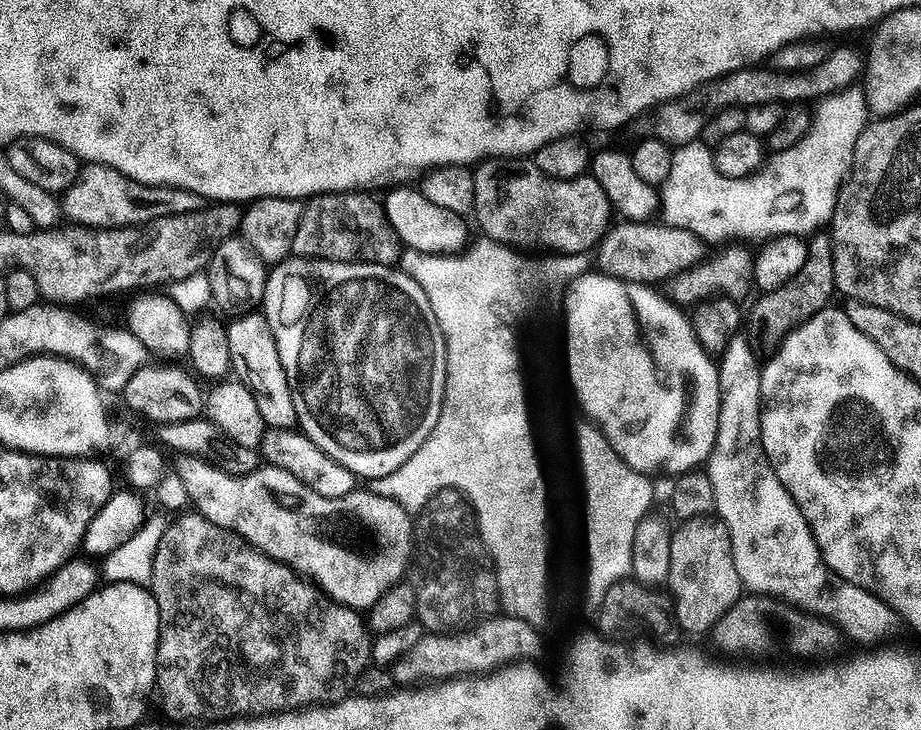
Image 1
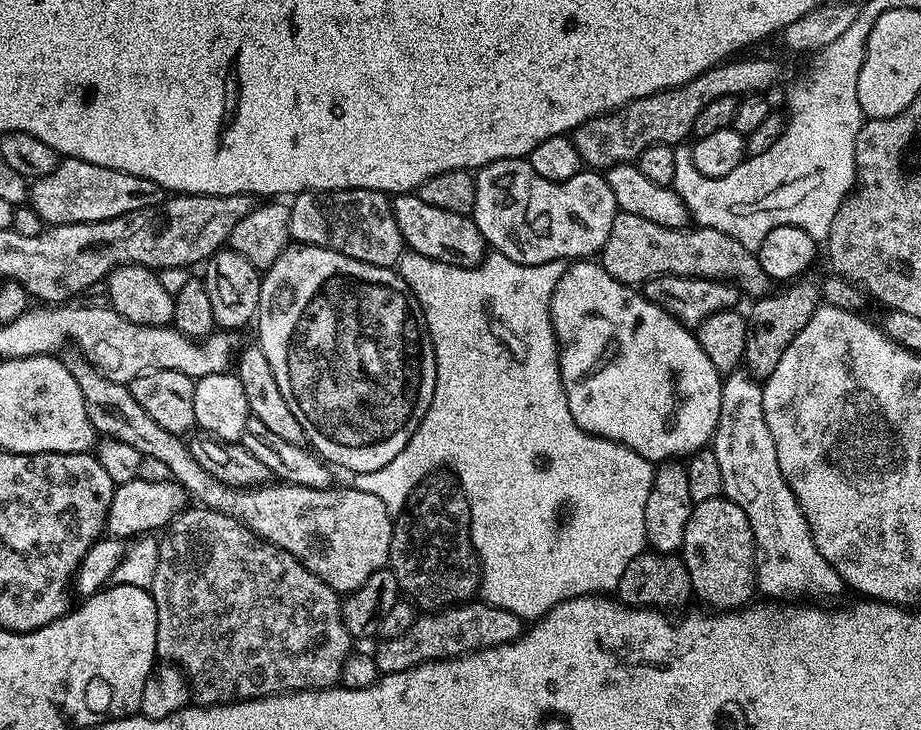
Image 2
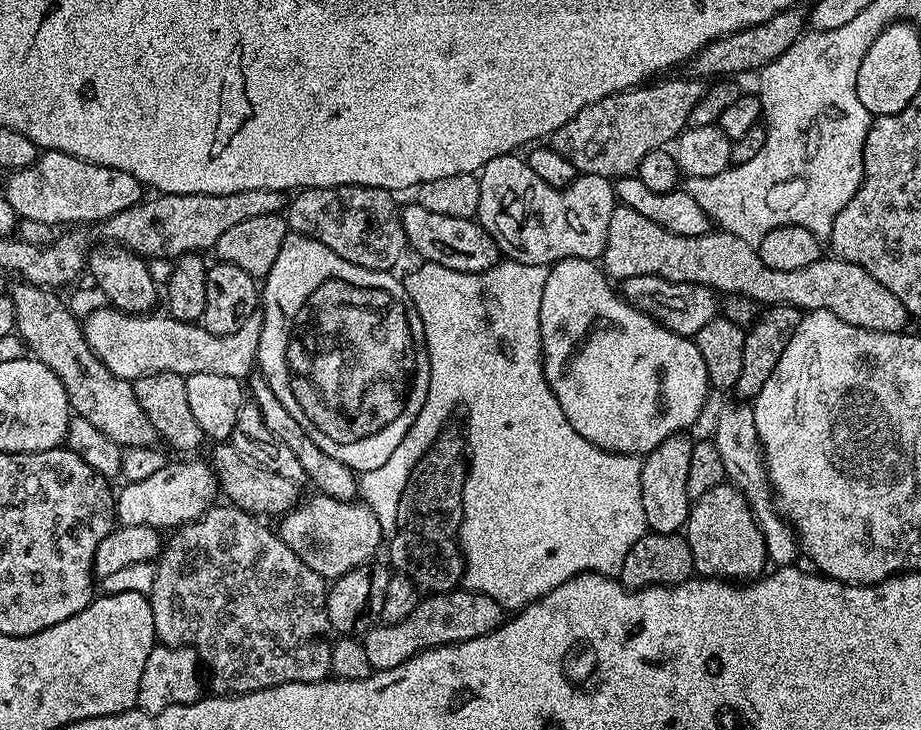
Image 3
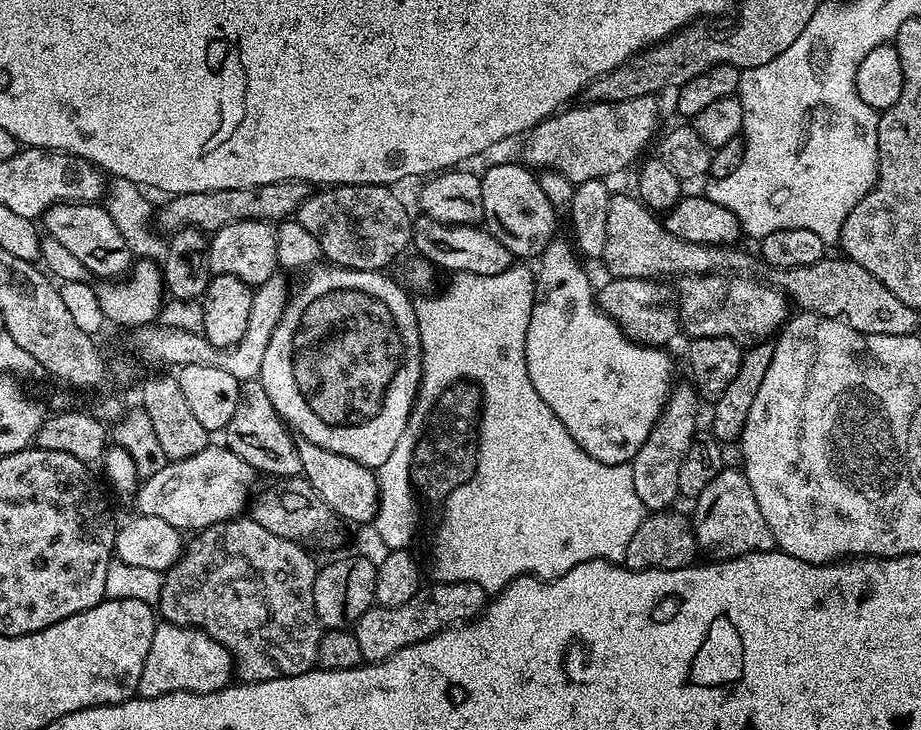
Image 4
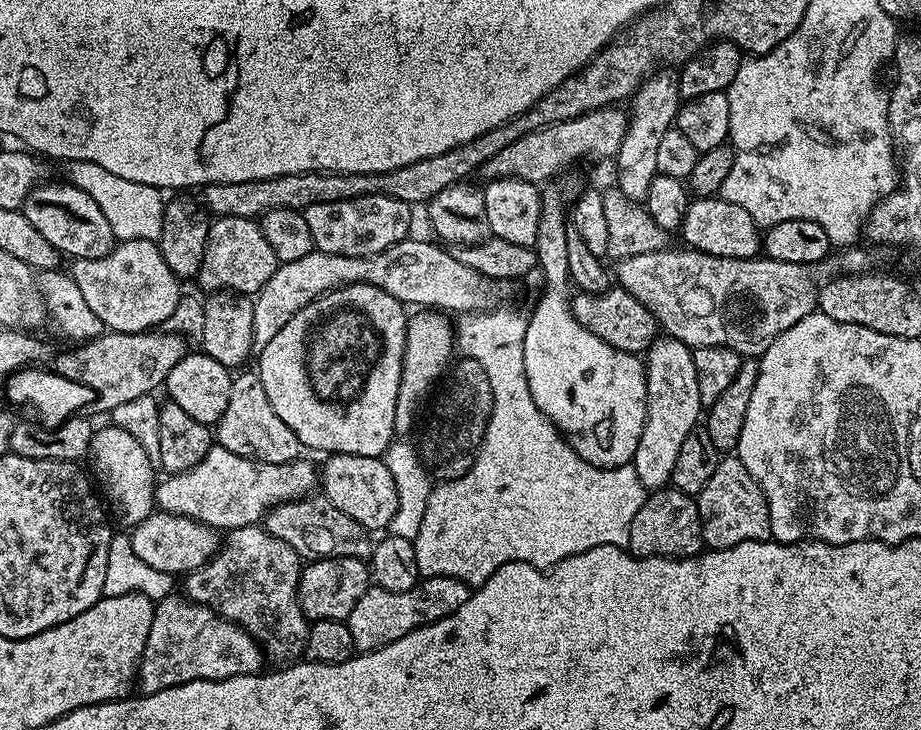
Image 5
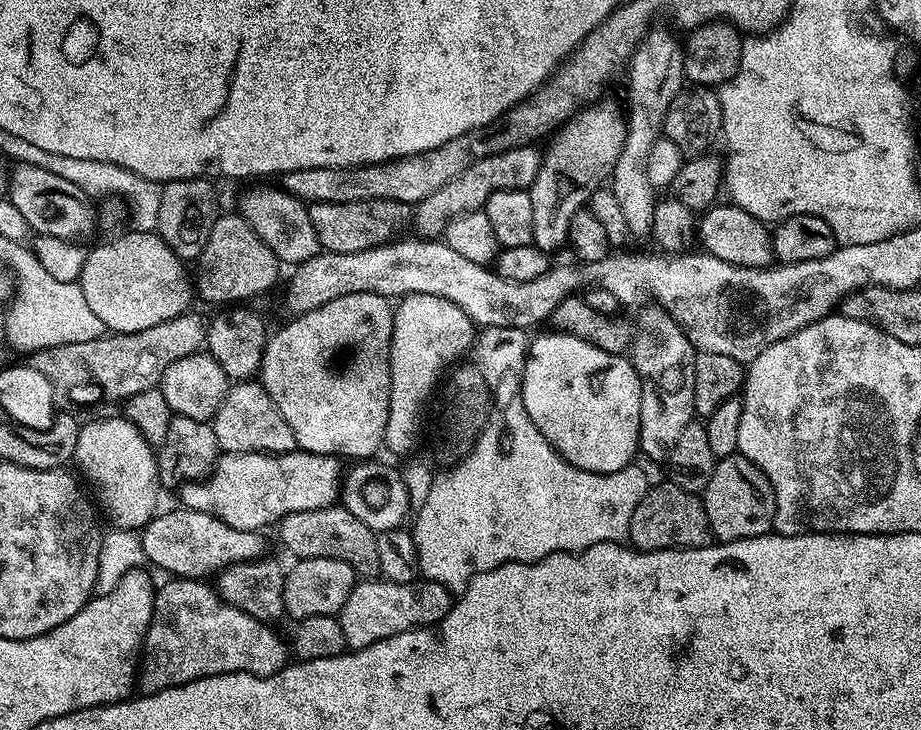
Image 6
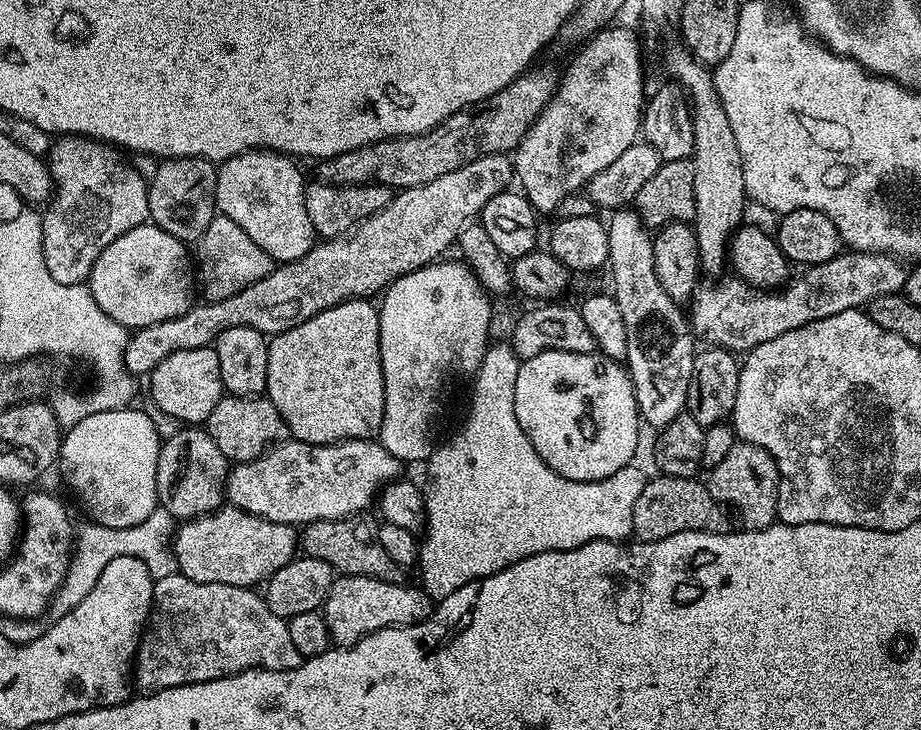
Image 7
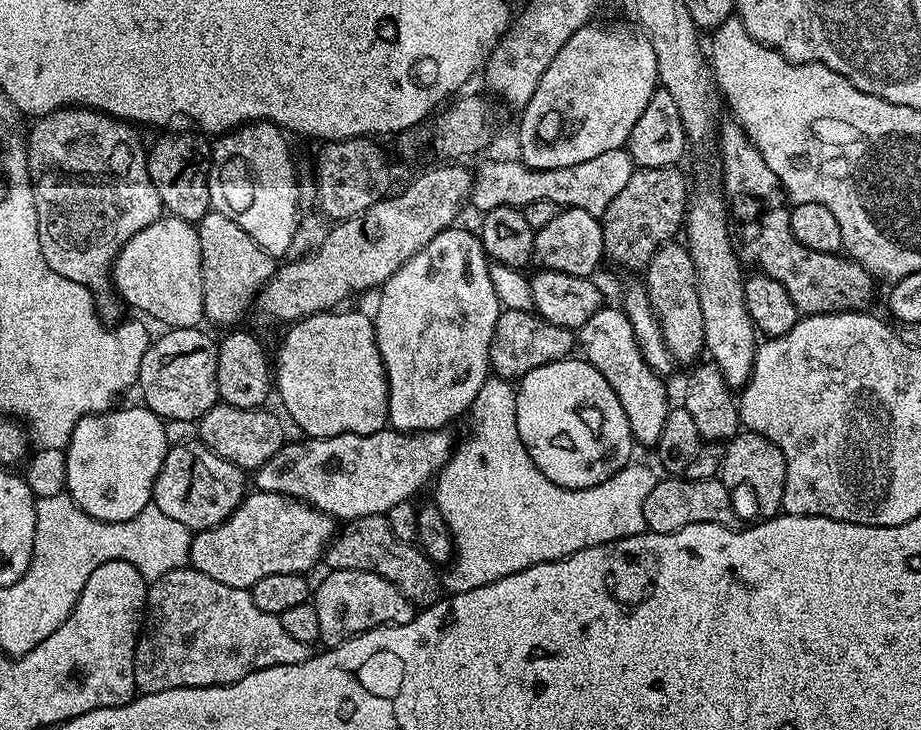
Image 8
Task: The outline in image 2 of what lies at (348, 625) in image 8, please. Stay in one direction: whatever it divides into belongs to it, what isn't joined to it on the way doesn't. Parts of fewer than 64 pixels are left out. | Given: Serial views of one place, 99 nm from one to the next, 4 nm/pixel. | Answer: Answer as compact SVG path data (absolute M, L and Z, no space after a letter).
M465 602L443 612L420 614L404 634L389 640L380 640L374 649L377 670L380 674L410 670L419 664L432 660L452 660L456 656L467 656L481 652L484 648L494 648L499 644L509 644L522 635L522 621L519 616L510 614L487 602Z

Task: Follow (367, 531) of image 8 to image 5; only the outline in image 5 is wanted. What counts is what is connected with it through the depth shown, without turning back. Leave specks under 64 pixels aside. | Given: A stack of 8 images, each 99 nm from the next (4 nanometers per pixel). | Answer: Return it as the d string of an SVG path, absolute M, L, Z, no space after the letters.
M309 494L302 500L291 500L282 502L278 506L268 509L268 515L262 521L262 527L265 532L271 534L274 538L282 538L290 550L294 550L305 561L329 560L330 558L358 558L367 561L373 552L374 540L368 536L369 529L363 528L350 514L342 514L334 502L330 502L323 494Z

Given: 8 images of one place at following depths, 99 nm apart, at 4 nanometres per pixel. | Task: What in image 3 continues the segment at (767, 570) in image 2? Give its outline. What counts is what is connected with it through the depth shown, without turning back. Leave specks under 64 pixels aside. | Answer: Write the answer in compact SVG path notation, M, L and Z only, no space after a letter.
M735 402L729 408L724 408L720 412L720 417L716 420L716 436L714 443L718 446L718 454L722 454L722 466L724 467L725 477L731 483L740 489L740 493L748 499L748 505L752 507L752 512L756 520L760 523L760 529L766 542L768 551L768 560L776 566L788 566L793 563L792 560L798 556L798 541L783 516L779 515L774 507L774 496L770 491L770 485L766 479L766 469L764 467L764 458L758 438L758 430L754 426L754 414L752 413L752 404L748 402Z

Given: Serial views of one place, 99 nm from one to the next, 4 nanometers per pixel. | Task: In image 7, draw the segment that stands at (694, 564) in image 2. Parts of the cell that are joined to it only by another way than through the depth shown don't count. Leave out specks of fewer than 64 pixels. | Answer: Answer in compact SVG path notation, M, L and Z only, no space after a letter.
M738 442L730 454L726 454L726 458L722 458L722 462L718 462L718 466L714 466L707 475L706 485L710 494L717 503L729 509L736 508L745 529L759 530L777 523L780 475L774 458L765 448Z

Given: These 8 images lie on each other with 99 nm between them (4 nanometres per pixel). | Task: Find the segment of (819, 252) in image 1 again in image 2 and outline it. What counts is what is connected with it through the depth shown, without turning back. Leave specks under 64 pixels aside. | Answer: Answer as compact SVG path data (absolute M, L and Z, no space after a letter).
M797 278L784 288L781 292L773 291L765 294L755 301L752 309L747 309L746 319L748 321L748 333L746 334L746 350L744 351L743 363L755 376L763 382L774 374L778 362L782 362L782 354L786 354L786 346L798 338L798 334L814 318L814 314L822 306L820 300L820 288L809 278Z

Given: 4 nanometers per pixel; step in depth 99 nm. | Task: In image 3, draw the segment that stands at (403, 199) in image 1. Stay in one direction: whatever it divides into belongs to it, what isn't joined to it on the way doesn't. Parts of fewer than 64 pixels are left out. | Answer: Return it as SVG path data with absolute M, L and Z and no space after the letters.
M415 202L403 205L400 217L408 248L420 255L421 261L446 266L459 272L485 272L501 263L502 253L494 238L472 218L450 218L450 214L434 214L426 206Z

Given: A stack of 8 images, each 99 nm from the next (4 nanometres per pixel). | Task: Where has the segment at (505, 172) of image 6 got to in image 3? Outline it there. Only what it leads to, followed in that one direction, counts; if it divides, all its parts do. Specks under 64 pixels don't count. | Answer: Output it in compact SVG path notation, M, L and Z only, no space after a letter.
M660 78L655 82L645 83L643 86L630 88L627 92L616 92L612 96L607 96L598 102L594 102L590 106L586 106L578 114L574 114L574 118L570 122L566 122L566 124L559 128L557 132L552 133L550 137L550 146L554 150L558 150L558 154L562 154L562 158L566 158L566 162L570 162L576 168L577 173L585 176L606 176L609 178L619 178L621 176L635 173L636 167L642 162L642 158L646 158L646 154L650 154L650 150L671 145L672 139L674 139L677 134L684 131L685 128L689 127L688 115L690 114L690 110L694 110L694 106L698 102L698 98L702 98L702 94L704 93L706 87L705 81L700 78L691 78L692 80L664 79L668 78Z

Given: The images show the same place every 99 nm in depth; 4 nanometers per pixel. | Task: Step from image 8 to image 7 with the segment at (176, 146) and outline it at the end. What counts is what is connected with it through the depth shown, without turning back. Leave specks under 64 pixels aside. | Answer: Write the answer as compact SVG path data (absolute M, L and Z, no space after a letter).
M198 156L165 159L149 181L148 215L151 223L183 242L195 242L218 214L216 207L217 167Z

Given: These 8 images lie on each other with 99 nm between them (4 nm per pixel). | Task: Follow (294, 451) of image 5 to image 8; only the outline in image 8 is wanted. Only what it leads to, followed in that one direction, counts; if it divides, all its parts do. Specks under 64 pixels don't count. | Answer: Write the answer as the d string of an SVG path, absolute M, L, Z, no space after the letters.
M218 402L208 411L205 416L201 416L198 421L198 440L214 450L226 462L234 462L234 466L245 470L255 470L274 458L286 443L284 428L280 425L280 420L272 412L267 412L267 407L239 408L229 404Z

